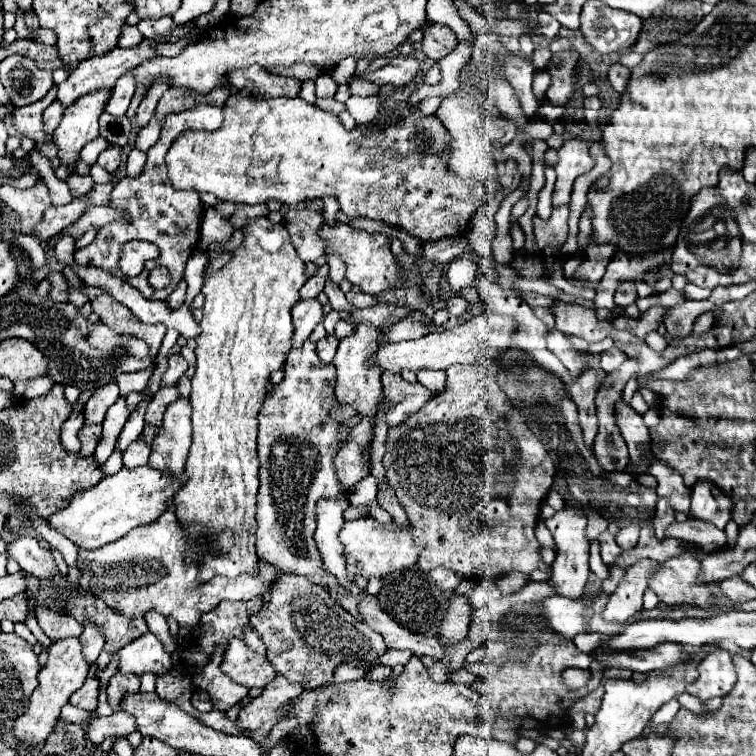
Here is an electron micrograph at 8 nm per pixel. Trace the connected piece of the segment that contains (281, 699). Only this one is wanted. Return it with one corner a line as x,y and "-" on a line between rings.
275,677
273,683
263,687
263,693
247,707
239,711
239,717
235,719
235,725
255,741
259,743
265,739
271,731
271,727
279,721
281,717
281,707
287,705
287,701
297,699
301,693
301,685
289,685
285,677

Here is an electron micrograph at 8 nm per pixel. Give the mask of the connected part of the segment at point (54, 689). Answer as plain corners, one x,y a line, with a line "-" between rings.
69,637
69,639
63,639
63,641
55,641
51,647
49,647
49,661
47,665
39,671
39,687
33,691
31,695
31,705
29,709
17,717
11,733
21,741
25,743
27,747
37,747
37,745
43,745
45,739
51,735
59,715
61,715
61,707
69,701
71,693
77,691
83,683
85,683
85,677
87,677
87,665
85,665
85,659
81,657
81,643
79,639
75,637

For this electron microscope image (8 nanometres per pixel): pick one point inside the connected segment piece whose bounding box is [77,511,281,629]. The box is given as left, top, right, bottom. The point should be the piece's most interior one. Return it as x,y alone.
147,570

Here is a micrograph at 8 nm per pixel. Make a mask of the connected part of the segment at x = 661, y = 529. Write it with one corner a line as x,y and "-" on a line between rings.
659,499
657,513
655,513
655,519
653,519
653,525
655,525
655,531
657,531
659,539
665,539
665,527
671,525
671,523
675,523
673,509
669,507
669,503
665,499

